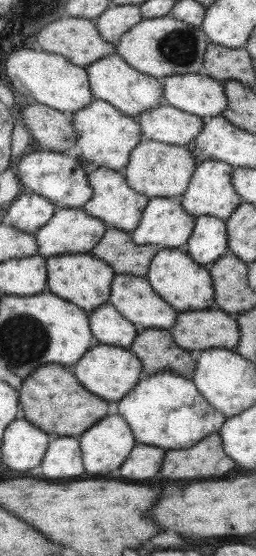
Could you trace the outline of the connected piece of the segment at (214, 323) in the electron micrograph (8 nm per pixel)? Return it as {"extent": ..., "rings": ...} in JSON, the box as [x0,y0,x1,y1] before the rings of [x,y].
{"extent":[170,311,240,349],"rings":[[[188,311],[176,317],[176,325],[170,329],[174,343],[182,349],[208,349],[224,347],[232,349],[240,331],[232,317],[224,311]]]}

